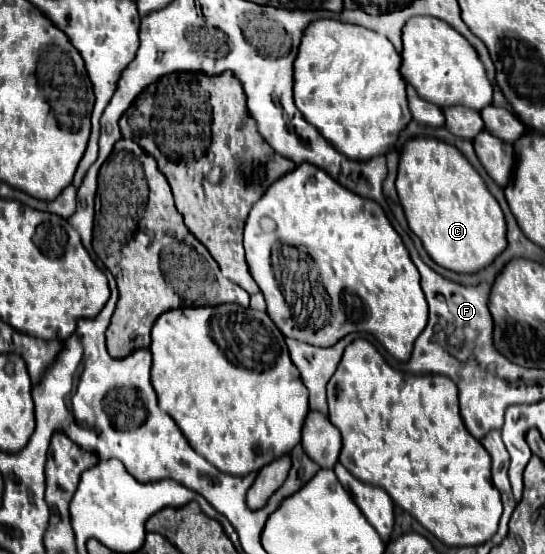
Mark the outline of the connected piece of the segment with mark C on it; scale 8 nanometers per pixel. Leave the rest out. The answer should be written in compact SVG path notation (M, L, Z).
M424 135L408 139L400 153L396 189L410 231L420 237L438 265L472 273L490 265L506 249L502 209L486 189L484 179L454 145Z

